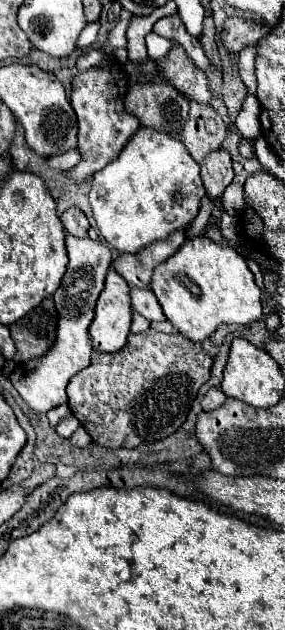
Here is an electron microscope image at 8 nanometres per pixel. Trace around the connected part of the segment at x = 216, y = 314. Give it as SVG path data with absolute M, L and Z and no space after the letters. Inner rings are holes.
M204 235L184 241L176 255L154 269L152 291L166 319L194 343L206 341L220 325L250 325L264 319L262 293L246 261L232 247L214 243Z

